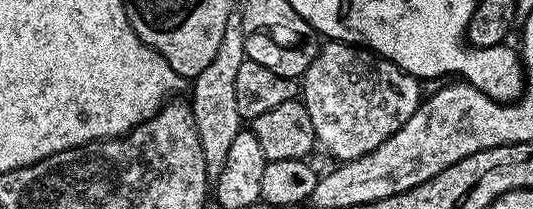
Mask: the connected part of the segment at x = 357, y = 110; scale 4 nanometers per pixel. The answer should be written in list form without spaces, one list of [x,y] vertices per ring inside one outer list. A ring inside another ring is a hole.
[[[327,40],[312,59],[312,67],[300,78],[300,100],[312,118],[312,127],[317,144],[322,145],[335,158],[335,162],[355,161],[380,147],[418,110],[424,93],[418,90],[419,78],[406,73],[396,63],[370,52],[365,47],[350,45],[347,41]]]

